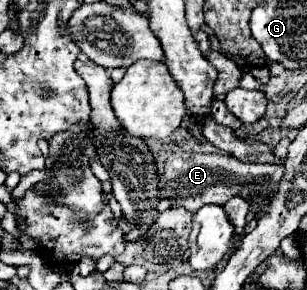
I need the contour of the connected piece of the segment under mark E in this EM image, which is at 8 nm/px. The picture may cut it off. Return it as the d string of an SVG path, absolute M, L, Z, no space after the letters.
M176 153L168 157L164 163L164 199L170 199L172 205L184 207L190 213L196 213L206 203L224 205L230 197L240 195L250 205L268 205L274 193L278 191L278 183L284 175L284 163L240 163L240 159L232 159L228 155L200 155L200 153Z

